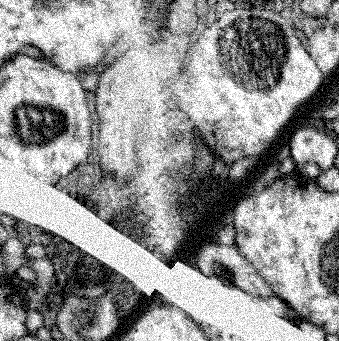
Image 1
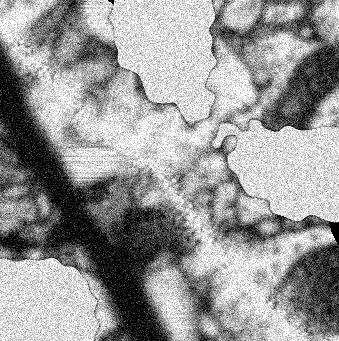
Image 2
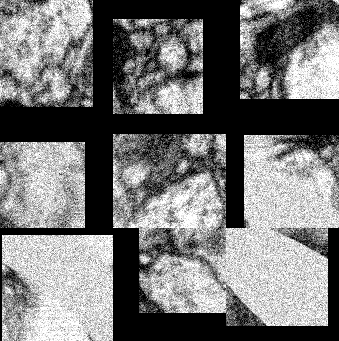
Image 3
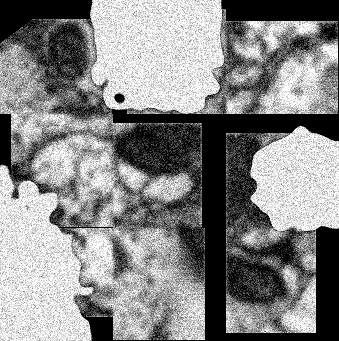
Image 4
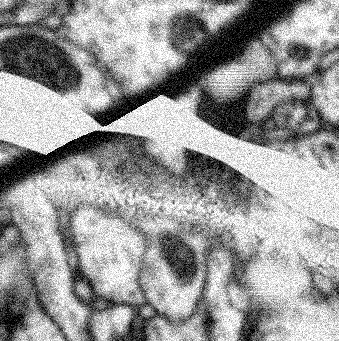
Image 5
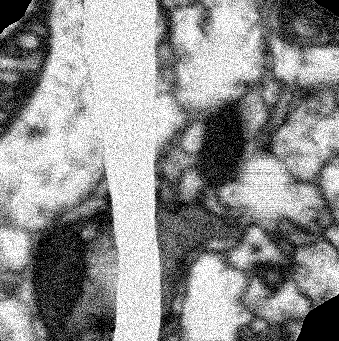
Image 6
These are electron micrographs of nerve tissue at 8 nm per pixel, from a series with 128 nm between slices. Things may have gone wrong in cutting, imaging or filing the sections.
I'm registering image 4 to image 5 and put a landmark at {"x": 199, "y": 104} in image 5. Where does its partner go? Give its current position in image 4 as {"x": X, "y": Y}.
{"x": 158, "y": 170}

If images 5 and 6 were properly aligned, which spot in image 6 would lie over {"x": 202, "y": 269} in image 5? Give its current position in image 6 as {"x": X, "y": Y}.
{"x": 280, "y": 257}

